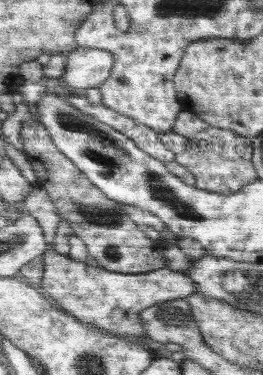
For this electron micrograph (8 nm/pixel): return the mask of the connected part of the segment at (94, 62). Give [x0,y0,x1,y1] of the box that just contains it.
[62,47,113,94]

